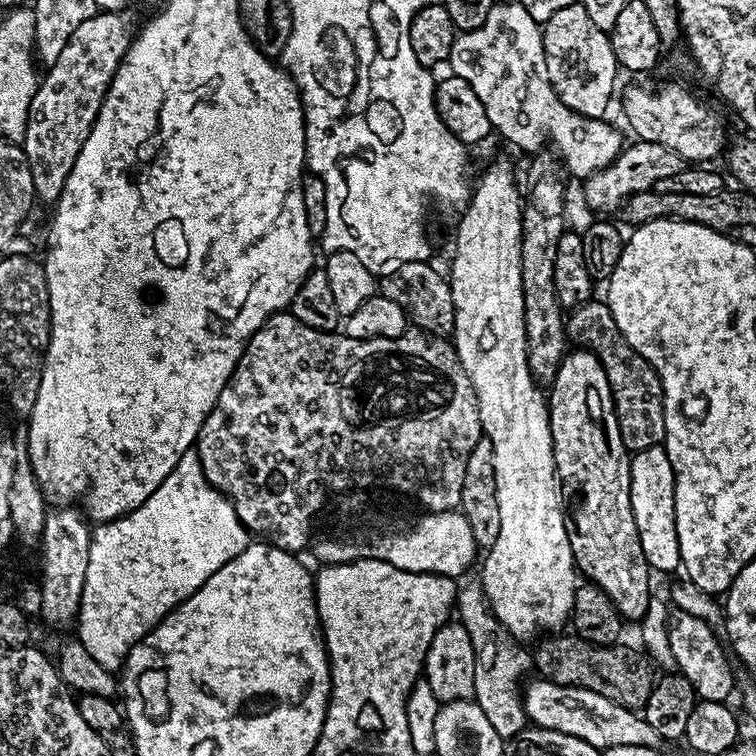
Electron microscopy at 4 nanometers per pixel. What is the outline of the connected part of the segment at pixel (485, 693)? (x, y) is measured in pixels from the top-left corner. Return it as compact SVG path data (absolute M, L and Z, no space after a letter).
M472 578L472 580L468 580L464 584L462 582L459 585L455 609L456 614L459 614L457 616L459 623L470 634L471 646L474 649L474 702L479 706L486 718L489 719L490 726L506 742L510 737L517 736L528 724L527 714L523 704L522 683L520 684L520 680L528 670L530 672L533 669L533 655L529 651L527 653L523 649L525 647L516 637L510 635L505 630L505 627L498 622L488 604L488 600L485 598L484 585L481 584L479 579Z

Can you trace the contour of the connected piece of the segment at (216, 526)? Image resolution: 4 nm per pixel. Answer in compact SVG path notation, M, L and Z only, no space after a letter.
M192 450L182 454L178 466L174 466L174 470L170 474L166 474L166 478L160 483L158 490L154 490L154 494L150 494L150 498L146 498L146 502L142 502L142 506L138 506L132 512L118 517L117 520L97 523L91 529L91 534L90 562L86 562L86 582L82 586L80 613L75 618L74 629L76 628L77 633L75 632L75 635L78 637L80 644L86 646L86 654L90 654L90 658L94 658L94 662L98 662L98 666L102 666L110 673L123 669L124 659L128 657L128 652L146 633L151 632L182 601L190 598L190 594L198 591L202 582L206 582L206 578L210 578L210 574L214 574L214 570L226 566L226 562L230 562L230 558L242 554L242 550L246 550L250 543L250 533L247 526L240 521L227 496L223 496L218 489L213 488L210 481L206 479L202 470L202 462L196 457L195 451Z

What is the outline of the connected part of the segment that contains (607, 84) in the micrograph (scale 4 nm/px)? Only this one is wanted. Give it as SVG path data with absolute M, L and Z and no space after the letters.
M580 2L558 10L558 14L543 21L542 31L546 74L552 88L560 95L560 101L579 116L603 117L612 100L612 91L616 88L616 72L618 73L609 33L594 26L590 14L586 14L583 3Z

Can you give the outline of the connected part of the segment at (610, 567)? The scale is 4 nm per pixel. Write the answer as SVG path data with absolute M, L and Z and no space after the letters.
M572 351L558 366L558 374L546 392L556 474L566 501L570 550L576 559L577 569L583 575L585 572L588 575L585 577L608 595L621 617L625 621L640 622L650 606L654 591L648 581L650 569L646 554L642 554L642 542L638 542L638 526L634 526L634 510L630 506L630 454L622 442L620 423L602 362L598 362L593 352Z

